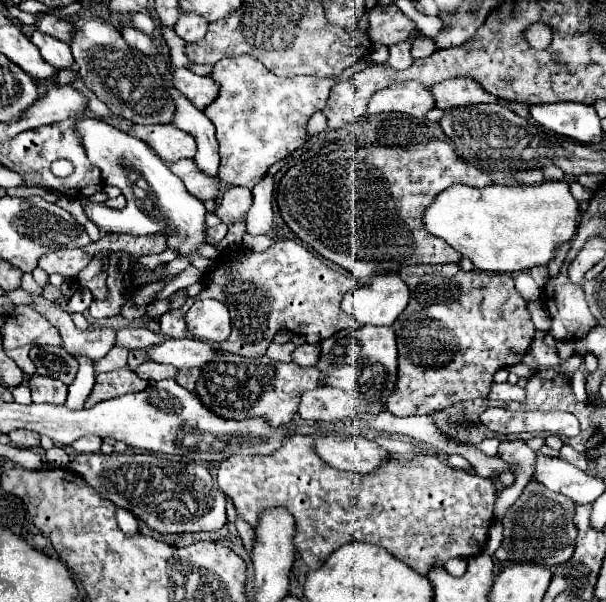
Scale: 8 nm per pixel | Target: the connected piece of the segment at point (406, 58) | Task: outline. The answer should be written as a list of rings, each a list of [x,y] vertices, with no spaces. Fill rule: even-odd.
[[[419,32],[412,39],[390,46],[389,58],[384,63],[384,65],[393,67],[397,70],[408,69],[414,61],[410,52],[411,46],[418,35]]]

